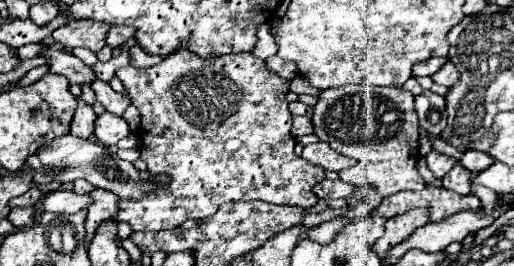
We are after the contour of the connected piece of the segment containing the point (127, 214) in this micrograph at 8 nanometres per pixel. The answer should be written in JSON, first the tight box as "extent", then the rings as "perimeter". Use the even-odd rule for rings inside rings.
{"extent":[117,50,325,232],"perimeter":[[[177,50],[173,54],[169,54],[165,60],[161,60],[157,66],[151,68],[133,68],[133,66],[125,66],[119,68],[117,78],[123,82],[127,94],[131,96],[131,104],[139,110],[141,114],[141,126],[139,126],[139,152],[141,152],[141,160],[147,162],[149,172],[151,174],[159,174],[165,172],[169,174],[173,180],[171,184],[163,186],[159,192],[153,192],[149,196],[145,196],[143,200],[119,200],[119,214],[117,220],[121,222],[129,222],[131,228],[137,230],[149,230],[149,232],[159,232],[159,230],[169,230],[169,228],[177,228],[181,226],[185,220],[189,218],[207,218],[213,216],[221,204],[229,202],[229,200],[265,200],[265,202],[273,202],[273,204],[289,204],[289,206],[301,206],[301,208],[311,208],[315,206],[315,202],[319,200],[313,192],[313,186],[317,186],[321,180],[325,180],[325,170],[309,164],[307,160],[295,156],[293,146],[295,140],[291,136],[291,112],[287,108],[287,100],[285,94],[289,92],[289,80],[283,80],[279,76],[275,76],[273,72],[267,70],[265,62],[255,58],[251,52],[245,54],[229,54],[229,56],[219,56],[219,58],[211,58],[211,60],[203,60],[197,54],[189,52],[189,50]]]}

